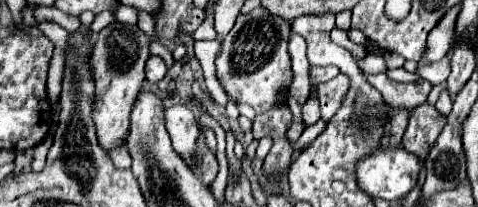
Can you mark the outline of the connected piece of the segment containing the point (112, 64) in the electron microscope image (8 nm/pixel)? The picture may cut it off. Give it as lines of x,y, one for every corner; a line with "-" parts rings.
114,23
98,33
90,49
90,69
94,71
94,127
98,145
104,151
112,151
124,145
124,137
130,125
130,111
140,93
144,81
144,63
148,59
148,37
132,25

